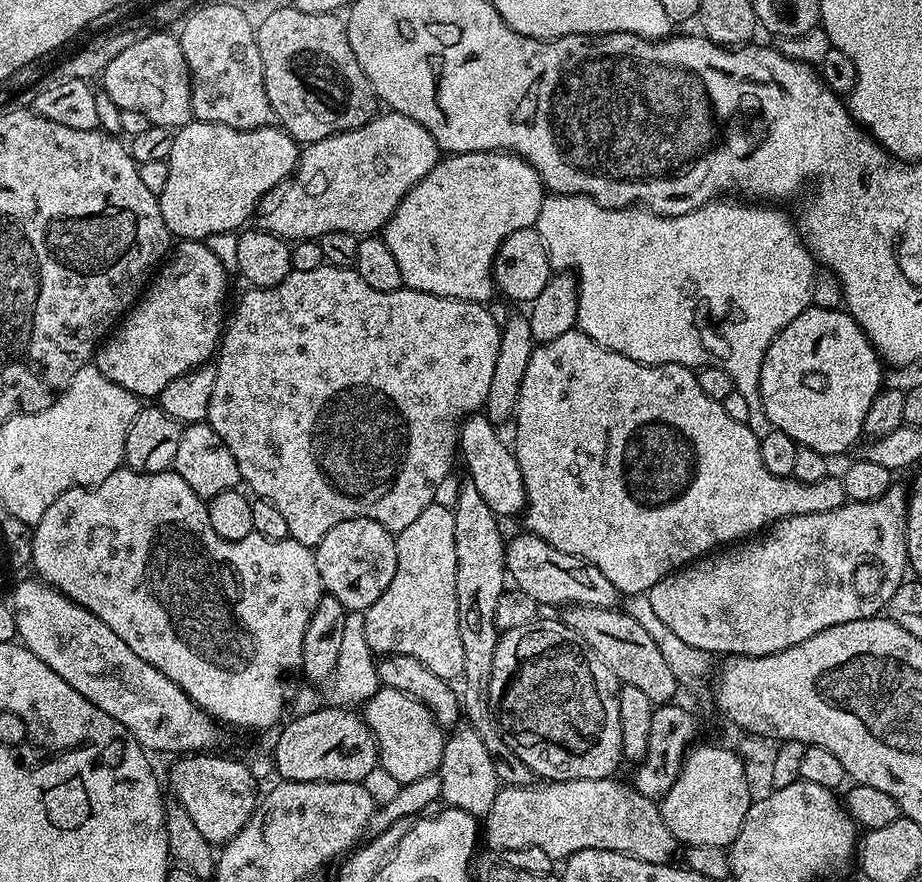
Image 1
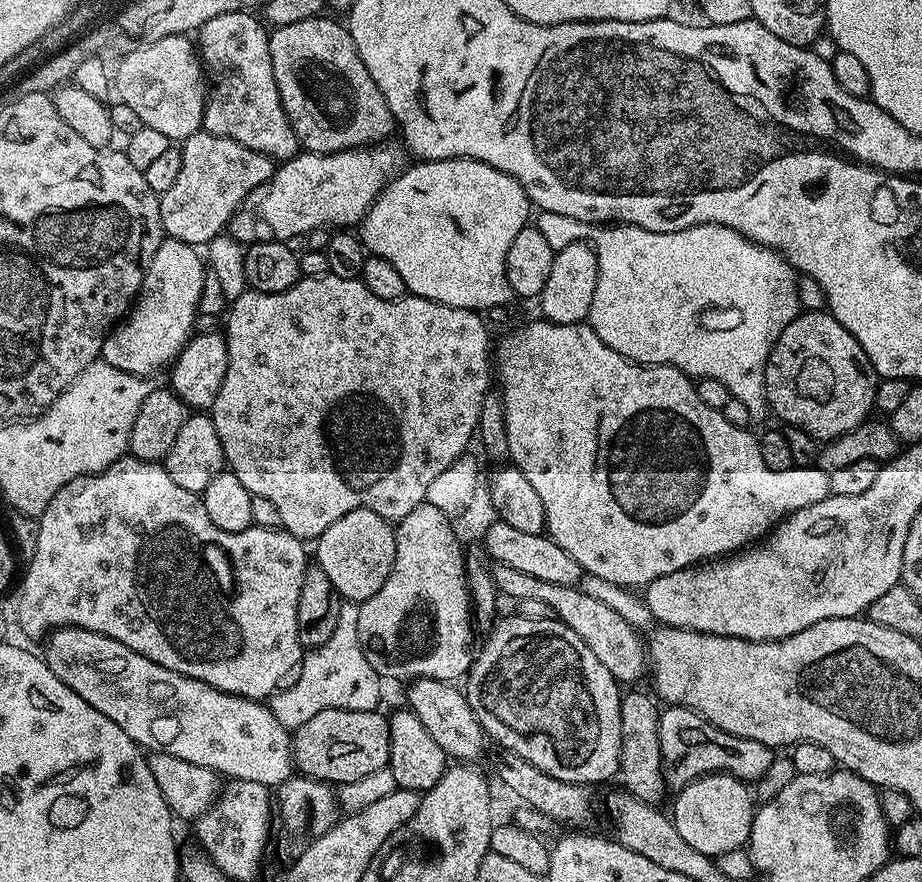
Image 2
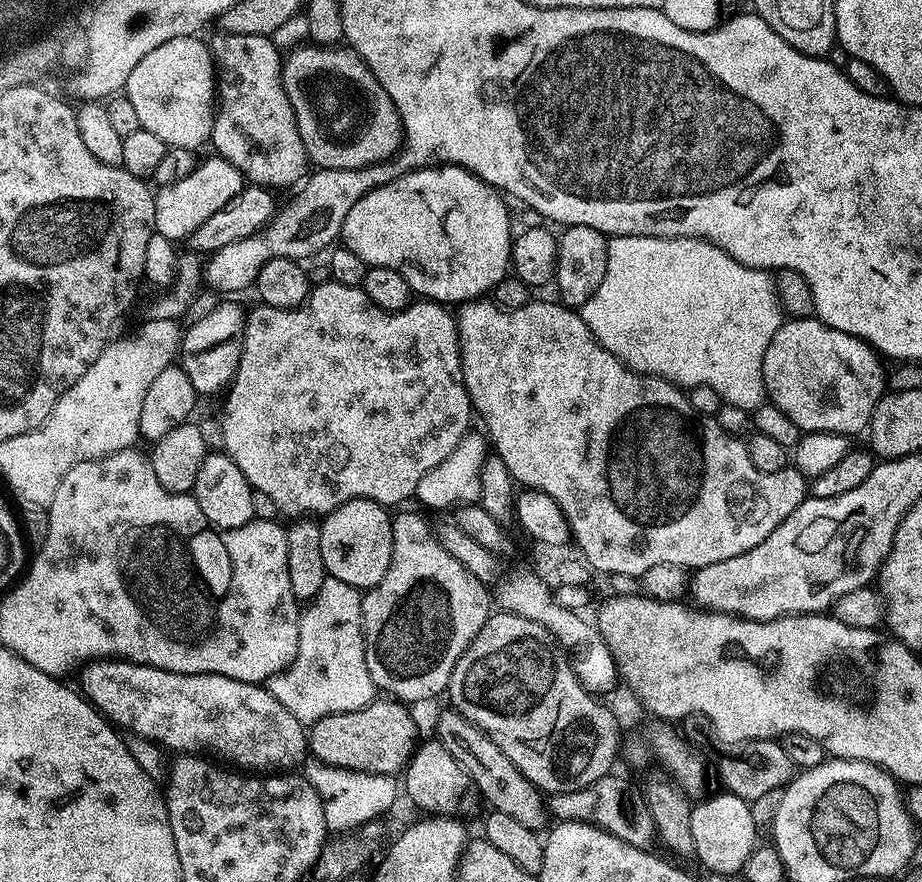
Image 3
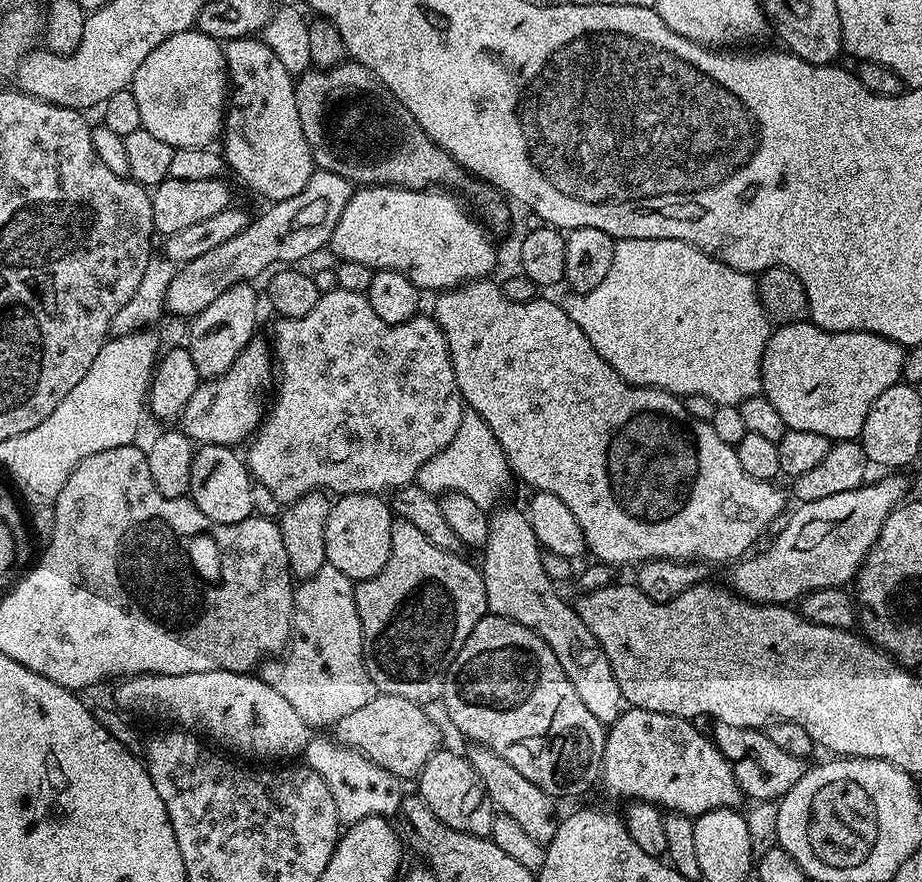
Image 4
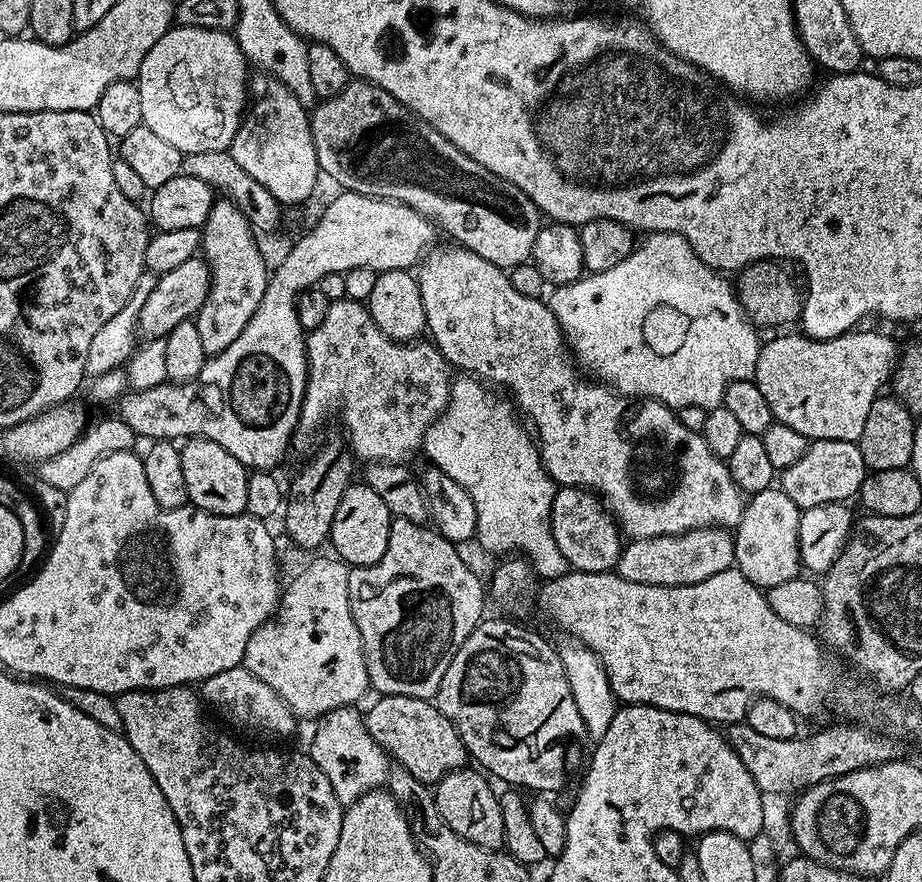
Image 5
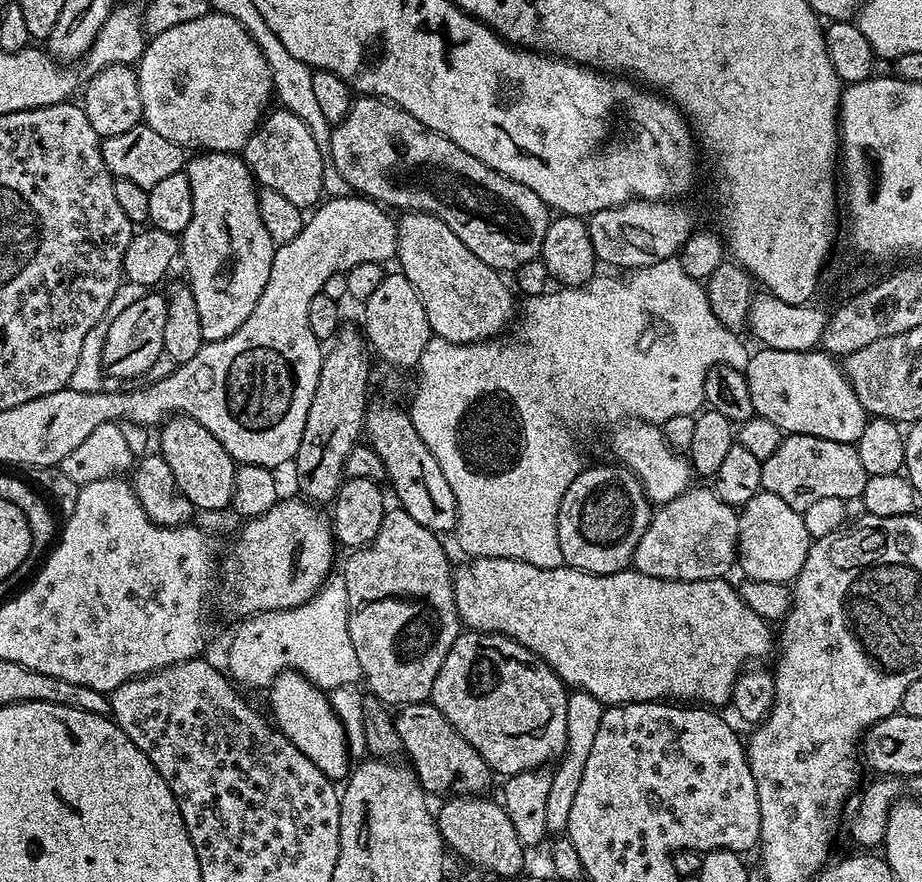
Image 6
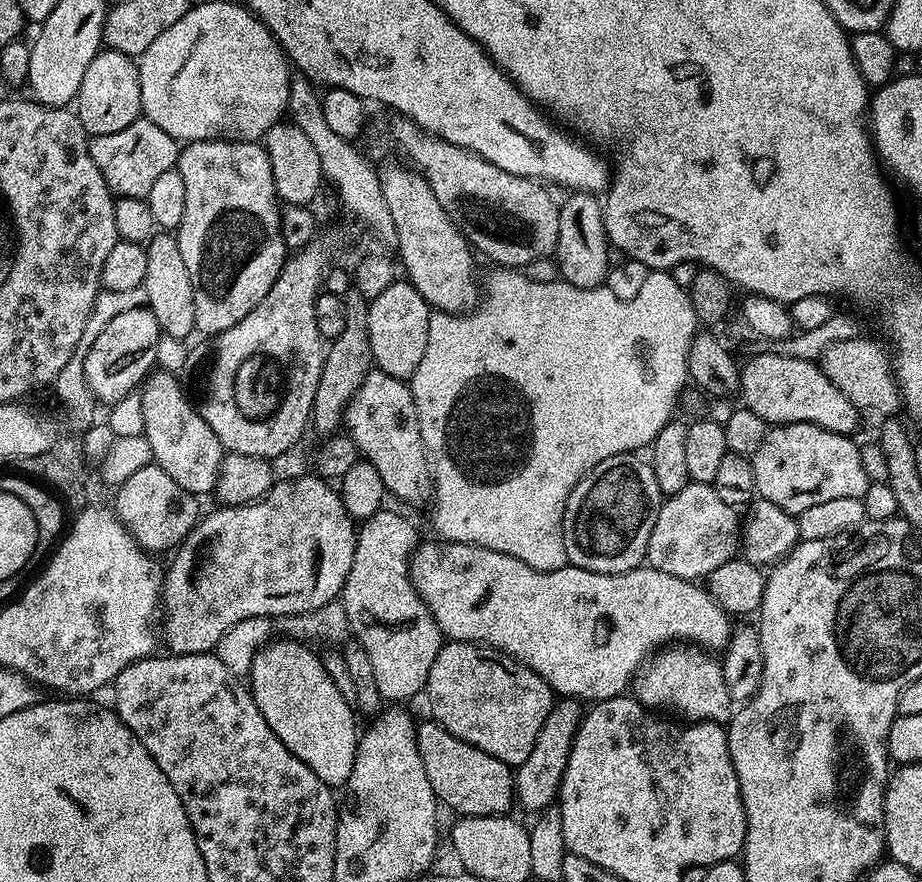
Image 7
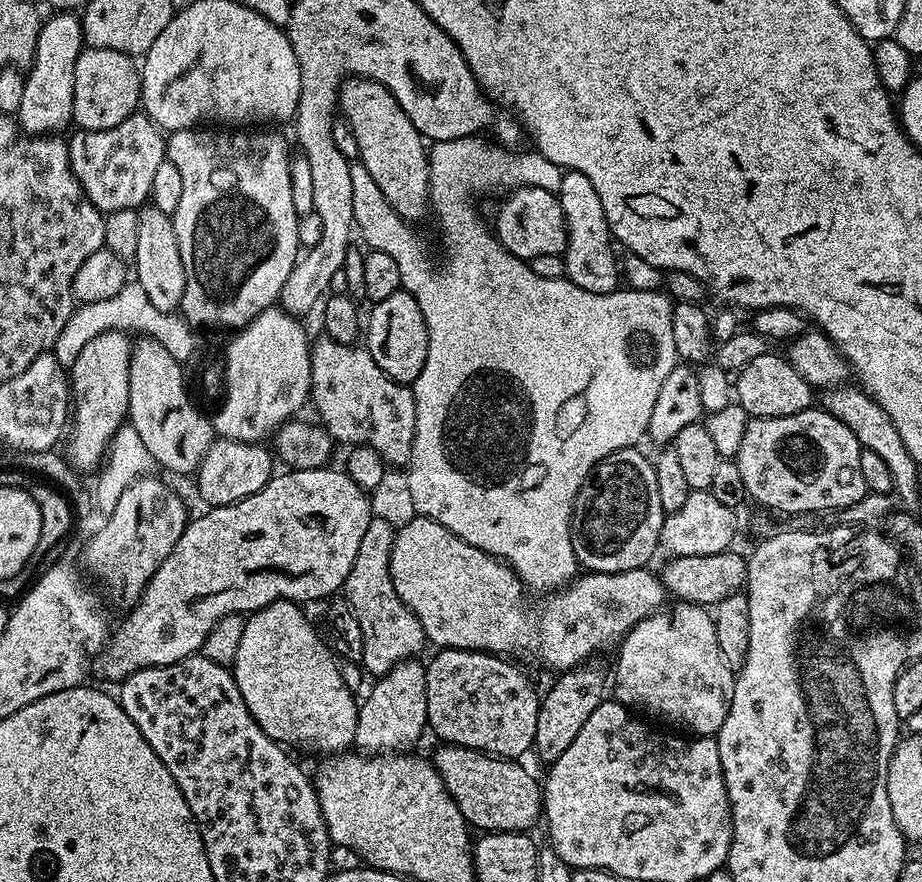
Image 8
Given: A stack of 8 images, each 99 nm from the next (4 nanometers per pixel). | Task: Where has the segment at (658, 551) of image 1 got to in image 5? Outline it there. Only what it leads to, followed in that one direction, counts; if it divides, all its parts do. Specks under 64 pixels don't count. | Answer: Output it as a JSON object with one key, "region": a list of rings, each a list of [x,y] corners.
{"region":[[[451,246],[452,248],[440,247],[433,247],[418,265],[422,306],[426,310],[427,335],[433,336],[429,337],[434,341],[436,347],[440,349],[444,359],[448,361],[453,369],[460,368],[456,370],[476,377],[477,380],[491,386],[493,389],[503,390],[511,397],[519,415],[534,429],[534,436],[540,449],[540,461],[543,462],[544,468],[557,486],[587,488],[588,491],[595,492],[597,496],[602,498],[604,507],[608,509],[612,519],[616,521],[621,533],[633,540],[653,539],[662,535],[681,535],[683,532],[692,531],[695,528],[735,529],[743,516],[746,503],[745,493],[741,492],[740,487],[734,482],[734,478],[730,478],[730,470],[727,463],[719,460],[710,450],[710,446],[706,446],[701,433],[694,430],[686,430],[686,426],[682,426],[679,415],[662,402],[647,398],[637,402],[633,397],[617,394],[606,384],[599,383],[592,378],[585,378],[581,369],[574,363],[574,357],[566,343],[566,337],[560,331],[560,324],[554,318],[551,307],[545,301],[526,298],[524,295],[518,294],[518,290],[514,290],[514,286],[510,282],[508,272],[505,269],[494,266],[494,262],[486,262],[486,258],[478,258],[478,254],[474,254],[469,248],[461,248],[459,246]]]}

